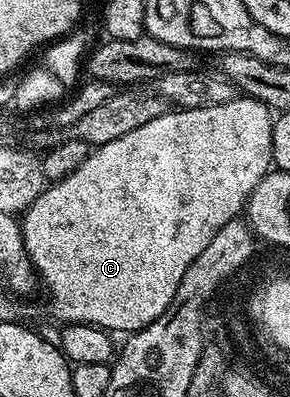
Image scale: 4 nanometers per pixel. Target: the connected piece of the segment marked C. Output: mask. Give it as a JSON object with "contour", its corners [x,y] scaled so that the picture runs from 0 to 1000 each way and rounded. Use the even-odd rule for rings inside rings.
{"contour":[[[824,244],[772,264],[728,270],[586,275],[569,290],[510,305],[510,315],[483,315],[483,325],[455,325],[455,335],[428,335],[428,345],[400,355],[372,355],[352,370],[324,370],[290,416],[276,416],[228,448],[176,458],[72,544],[69,569],[90,635],[117,662],[117,680],[131,688],[141,720],[172,730],[172,773],[186,781],[190,798],[214,804],[217,816],[310,814],[379,839],[397,839],[393,834],[459,839],[538,809],[538,798],[552,798],[552,788],[579,778],[593,748],[607,748],[607,728],[621,728],[621,708],[634,688],[648,688],[648,668],[662,668],[662,657],[676,657],[676,647],[703,637],[703,617],[717,617],[717,607],[731,607],[731,597],[745,597],[745,587],[759,587],[759,577],[772,577],[786,557],[838,539],[869,476],[883,476],[893,456],[934,428],[945,406],[941,322],[934,272],[893,249],[859,244]]]}

